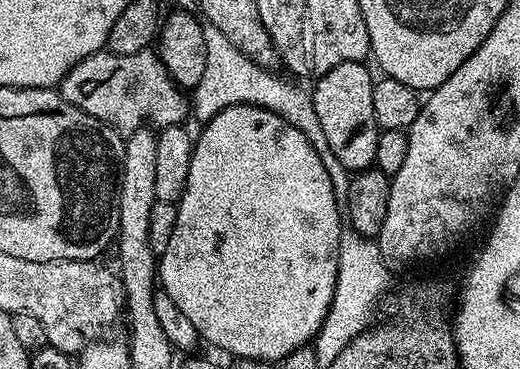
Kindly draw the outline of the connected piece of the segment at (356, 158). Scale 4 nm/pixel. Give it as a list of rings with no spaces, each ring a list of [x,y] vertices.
[[[364,62],[338,64],[338,68],[330,68],[330,72],[315,79],[313,86],[316,87],[310,90],[314,112],[318,112],[326,141],[330,143],[334,156],[338,156],[350,172],[367,170],[375,163],[378,136],[382,133],[374,114],[374,75],[366,67]]]

